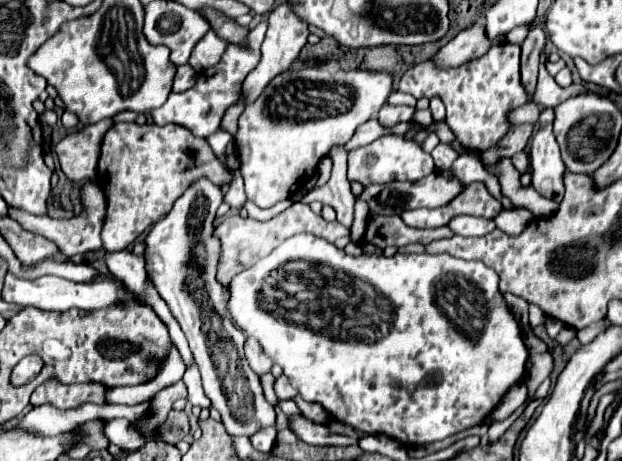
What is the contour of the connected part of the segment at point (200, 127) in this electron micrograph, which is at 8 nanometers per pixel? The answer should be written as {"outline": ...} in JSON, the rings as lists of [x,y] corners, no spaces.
{"outline":[[[259,22],[249,32],[247,48],[243,48],[243,50],[239,46],[227,46],[227,50],[223,52],[221,60],[215,66],[211,66],[205,72],[201,72],[197,76],[195,84],[189,90],[185,90],[181,94],[171,92],[167,102],[161,108],[151,112],[153,122],[155,124],[179,124],[179,126],[189,128],[195,136],[201,136],[201,138],[207,138],[207,136],[215,134],[219,130],[221,116],[225,114],[225,110],[239,100],[241,84],[243,84],[245,76],[259,64],[259,58],[261,58],[259,48],[261,48],[265,30],[267,30],[267,22]]]}

